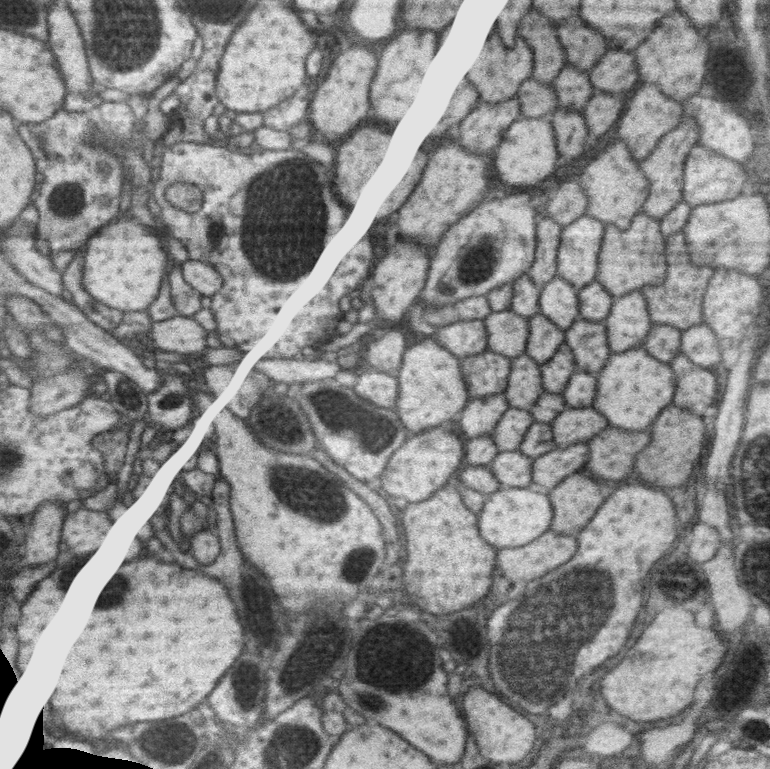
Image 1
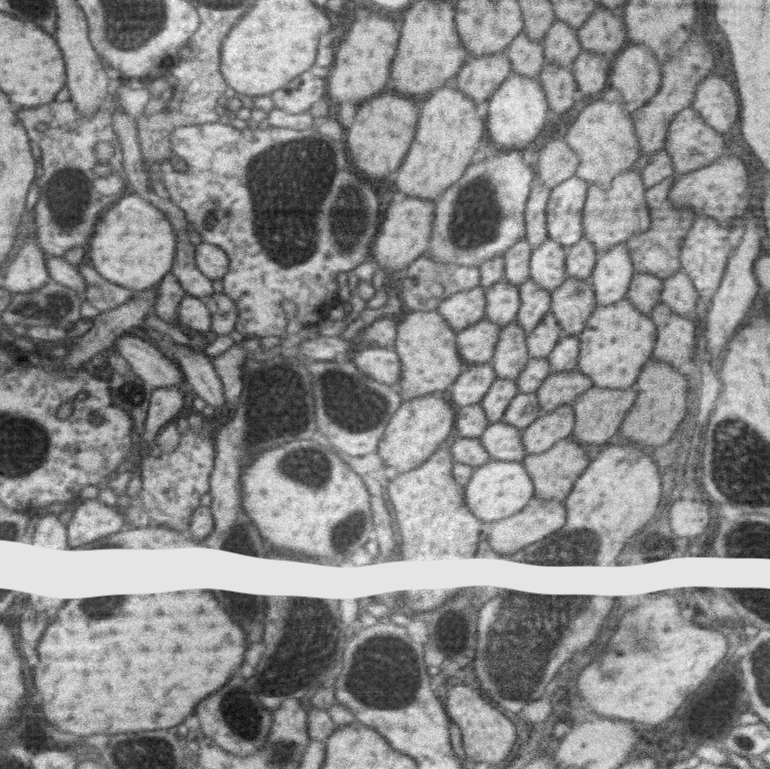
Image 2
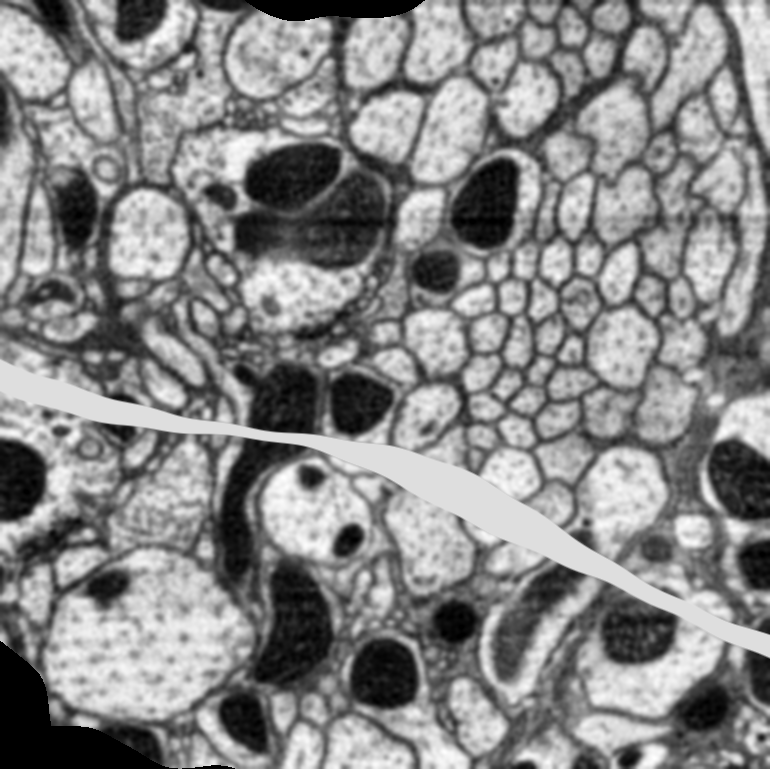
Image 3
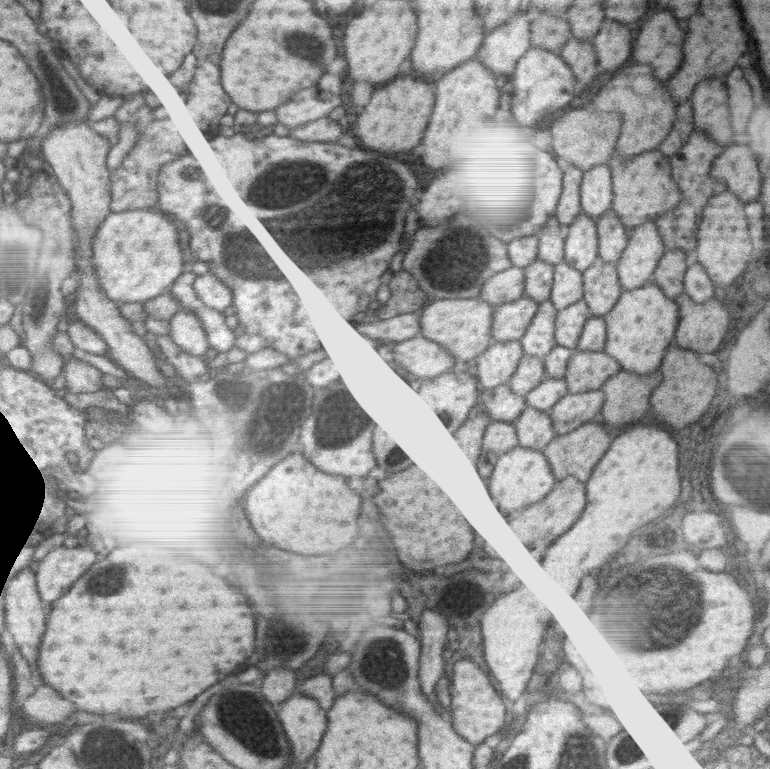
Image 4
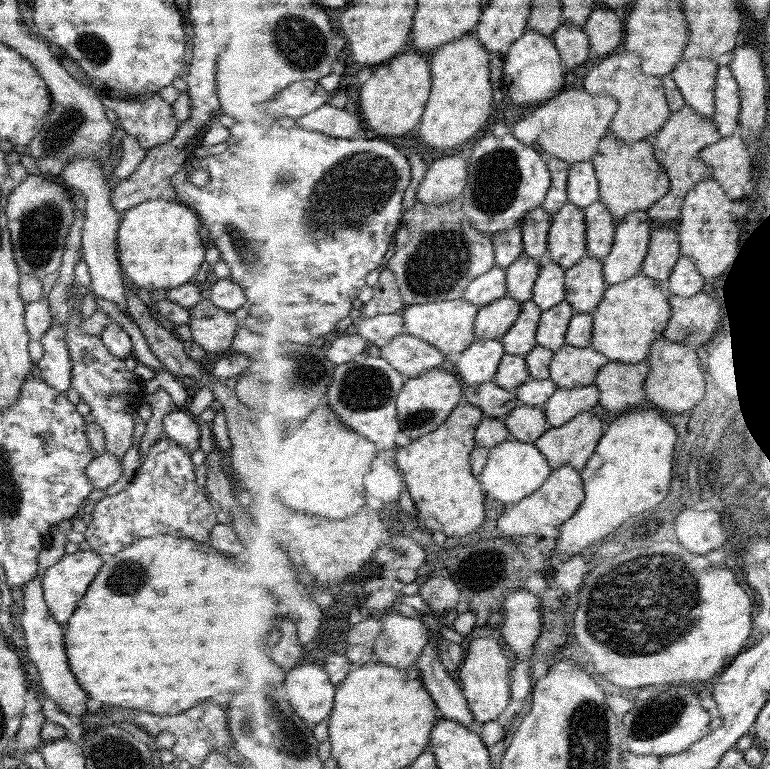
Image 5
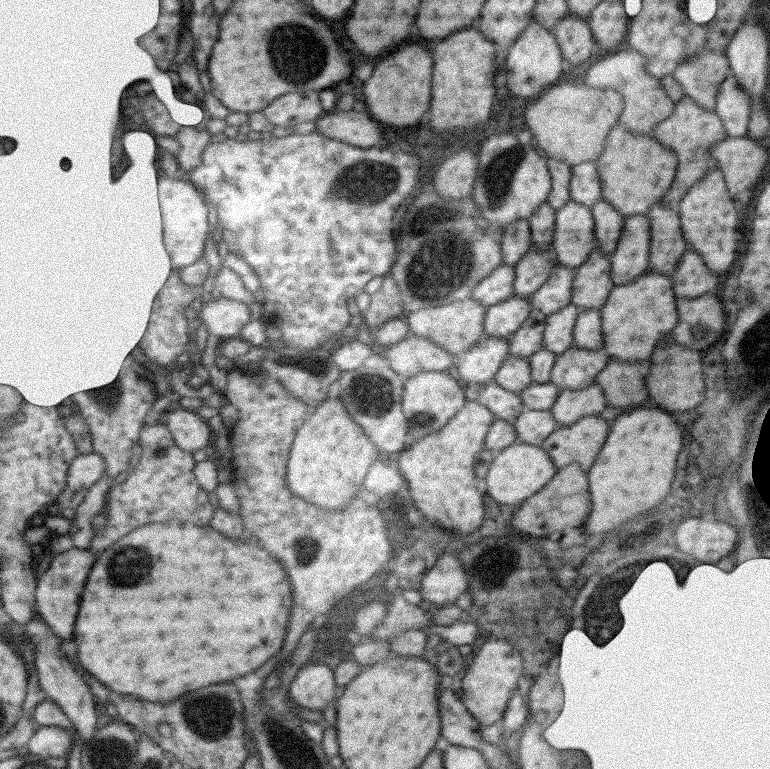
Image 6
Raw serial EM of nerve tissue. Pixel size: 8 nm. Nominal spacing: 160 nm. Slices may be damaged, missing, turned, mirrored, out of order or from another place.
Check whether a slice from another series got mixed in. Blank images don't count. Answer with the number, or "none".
none

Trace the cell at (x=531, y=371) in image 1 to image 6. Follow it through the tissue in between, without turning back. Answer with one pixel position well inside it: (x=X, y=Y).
(x=531, y=338)

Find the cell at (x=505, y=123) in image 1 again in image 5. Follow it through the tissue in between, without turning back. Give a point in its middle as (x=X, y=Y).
(x=506, y=19)

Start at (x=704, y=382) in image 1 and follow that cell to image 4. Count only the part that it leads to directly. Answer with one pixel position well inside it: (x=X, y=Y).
(x=703, y=327)

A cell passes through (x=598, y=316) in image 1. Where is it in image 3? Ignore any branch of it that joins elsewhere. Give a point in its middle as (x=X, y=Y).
(x=591, y=254)

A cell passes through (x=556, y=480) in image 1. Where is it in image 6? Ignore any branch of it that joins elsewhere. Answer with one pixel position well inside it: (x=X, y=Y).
(x=573, y=406)

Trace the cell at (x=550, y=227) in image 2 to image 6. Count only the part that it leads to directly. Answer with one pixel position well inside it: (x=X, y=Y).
(x=587, y=184)

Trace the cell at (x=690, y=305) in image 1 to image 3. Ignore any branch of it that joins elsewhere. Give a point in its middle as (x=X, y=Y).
(x=662, y=248)

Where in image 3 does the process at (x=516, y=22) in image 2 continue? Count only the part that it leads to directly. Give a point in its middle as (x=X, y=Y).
(x=496, y=10)

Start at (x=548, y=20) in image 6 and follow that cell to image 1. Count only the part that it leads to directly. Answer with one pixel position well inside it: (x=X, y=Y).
(x=536, y=99)

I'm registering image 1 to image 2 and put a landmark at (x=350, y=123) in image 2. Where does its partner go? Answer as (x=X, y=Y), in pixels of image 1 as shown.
(x=340, y=138)

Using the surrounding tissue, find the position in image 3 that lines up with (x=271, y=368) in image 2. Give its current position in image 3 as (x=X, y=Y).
(x=273, y=381)

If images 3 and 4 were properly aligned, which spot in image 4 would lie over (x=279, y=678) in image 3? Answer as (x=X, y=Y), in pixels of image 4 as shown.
(x=274, y=670)

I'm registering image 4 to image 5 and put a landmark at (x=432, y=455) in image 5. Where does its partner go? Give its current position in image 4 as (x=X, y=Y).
(x=416, y=478)

